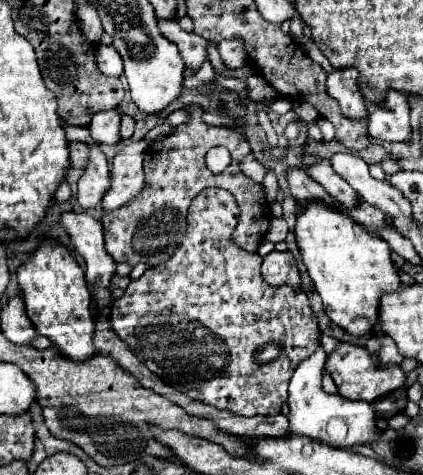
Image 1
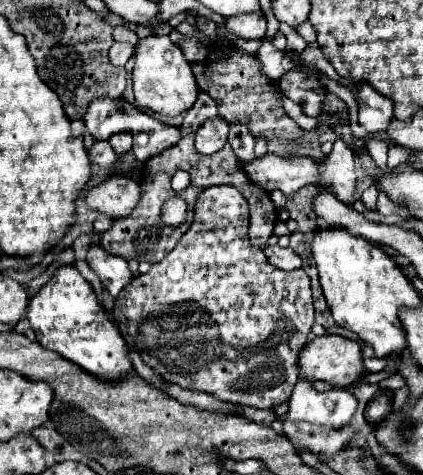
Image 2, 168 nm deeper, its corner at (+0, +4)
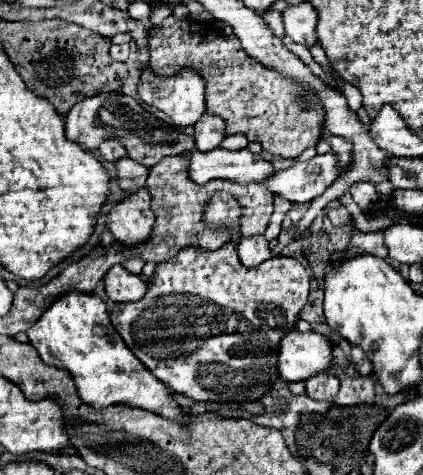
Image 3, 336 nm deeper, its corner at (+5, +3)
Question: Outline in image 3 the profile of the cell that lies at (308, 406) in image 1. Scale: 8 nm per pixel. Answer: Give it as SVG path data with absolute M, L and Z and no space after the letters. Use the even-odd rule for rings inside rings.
M332 369L314 373L304 383L306 383L306 395L312 397L314 401L334 401L340 387L340 379L332 373Z

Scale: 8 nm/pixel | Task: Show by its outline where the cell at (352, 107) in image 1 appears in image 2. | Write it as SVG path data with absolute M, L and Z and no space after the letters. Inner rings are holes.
M353 82L351 92L357 102L359 124L367 132L383 132L393 118L393 102L373 90L367 82Z

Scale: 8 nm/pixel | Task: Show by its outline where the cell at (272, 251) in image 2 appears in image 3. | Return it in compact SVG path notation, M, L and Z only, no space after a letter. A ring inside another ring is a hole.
M256 235L256 237L240 237L238 241L238 259L240 263L244 263L246 267L256 267L262 261L270 259L272 251L268 247L268 241L264 235Z

